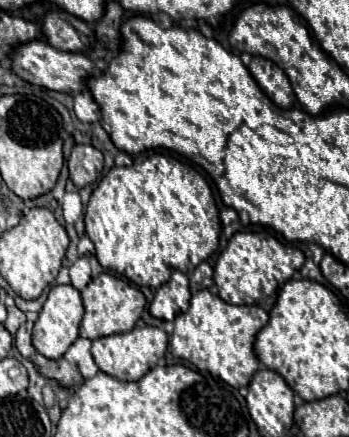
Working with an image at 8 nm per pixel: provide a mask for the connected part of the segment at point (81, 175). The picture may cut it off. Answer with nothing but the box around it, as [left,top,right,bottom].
[67,144,103,188]

